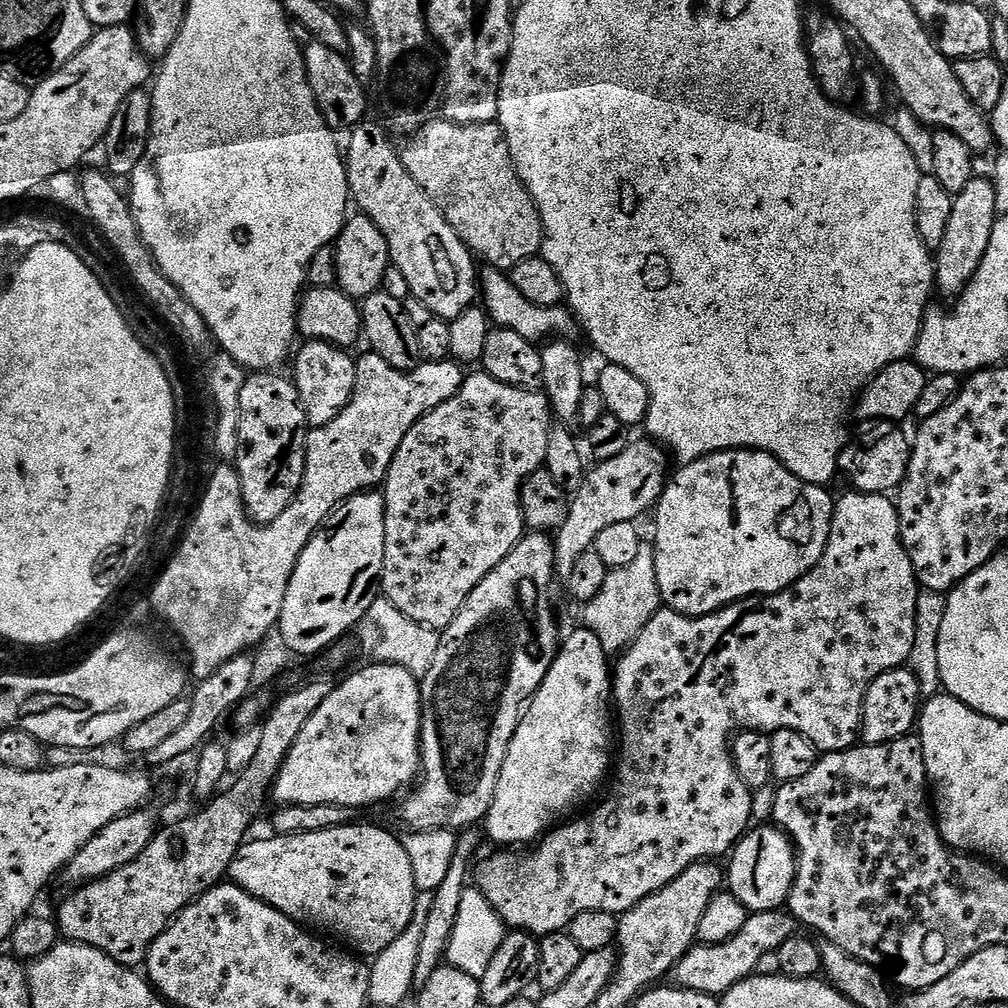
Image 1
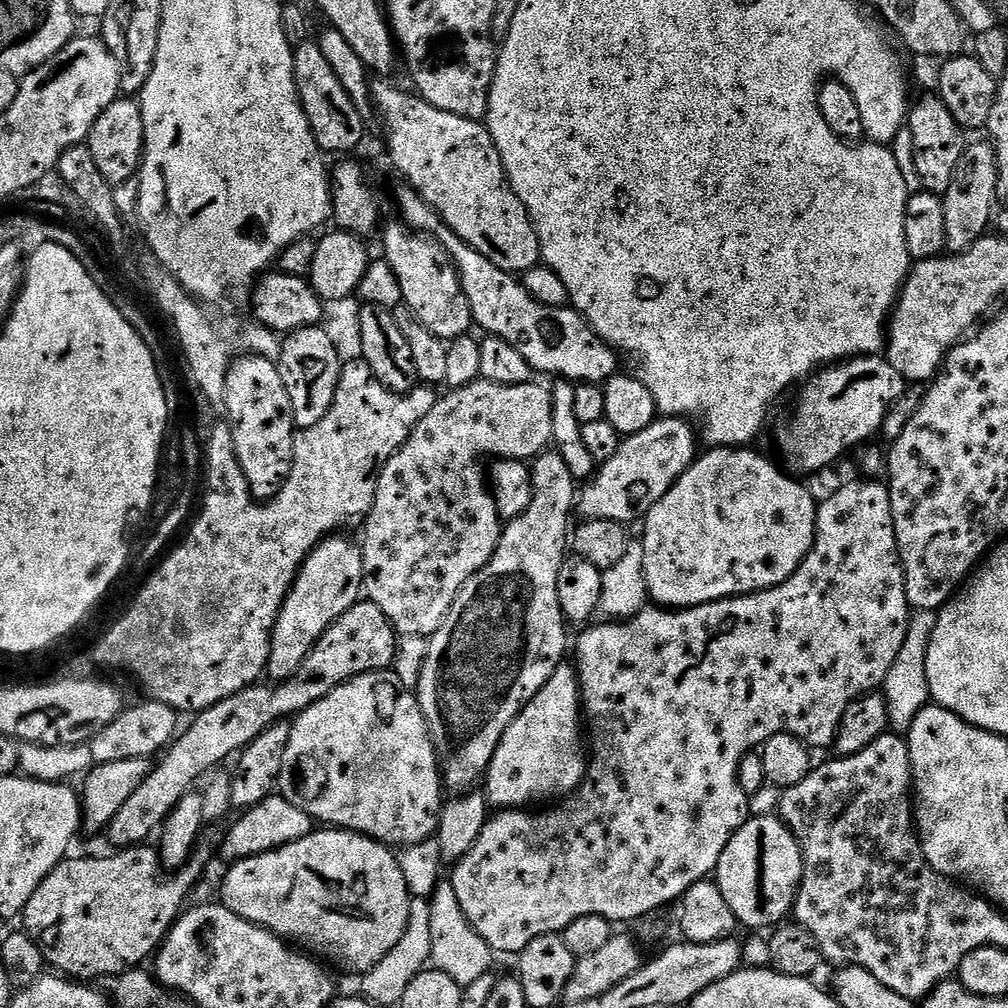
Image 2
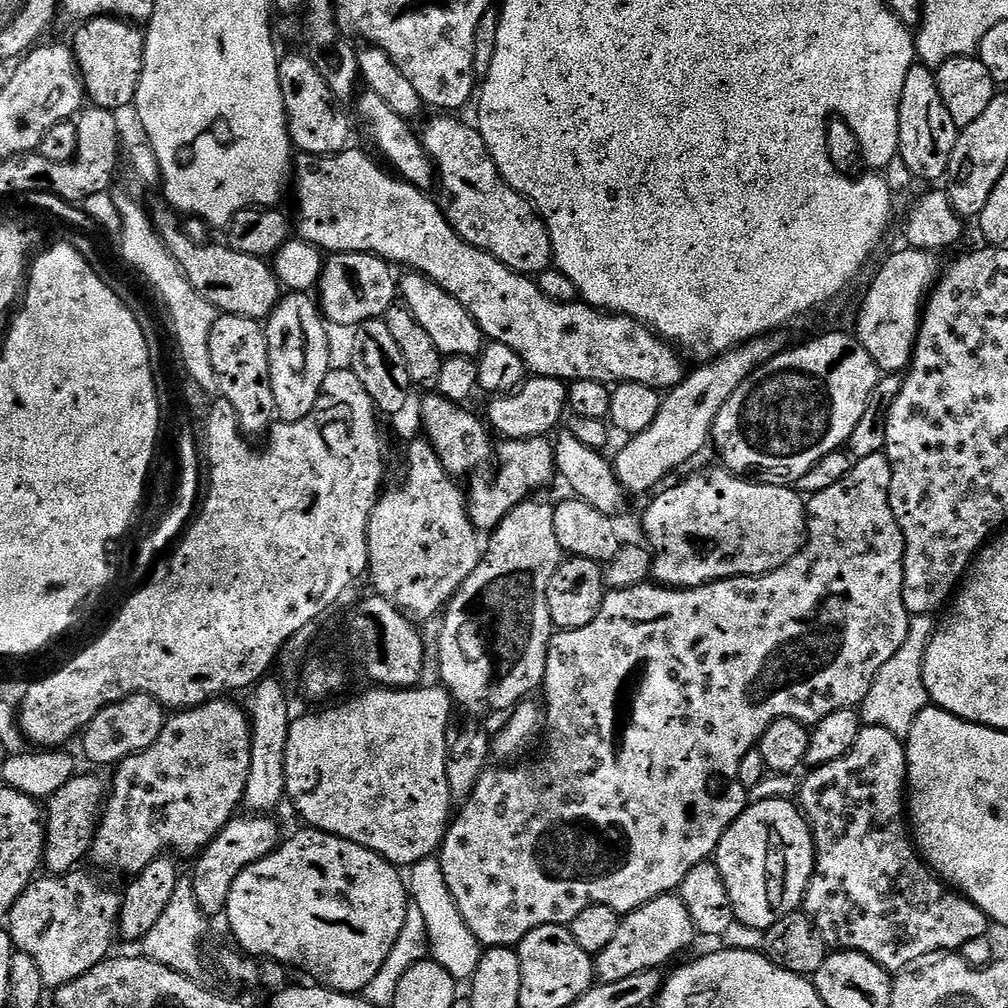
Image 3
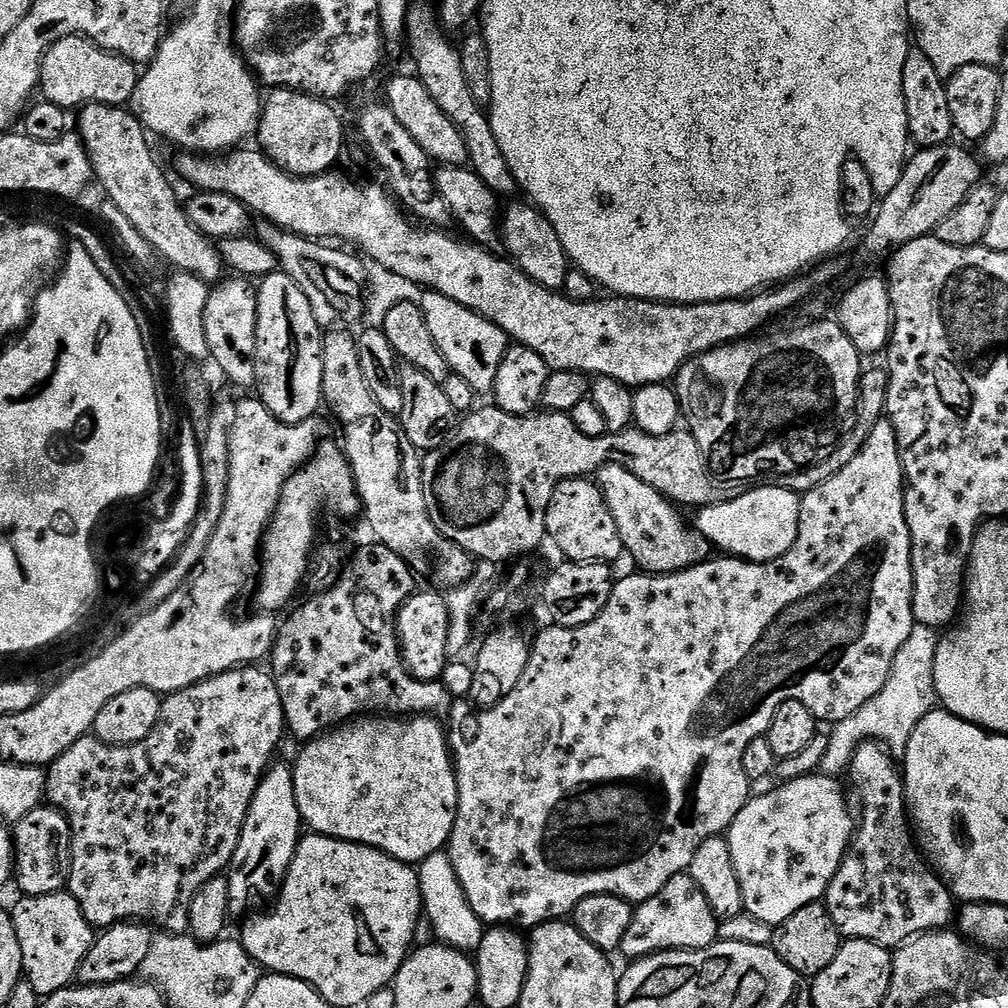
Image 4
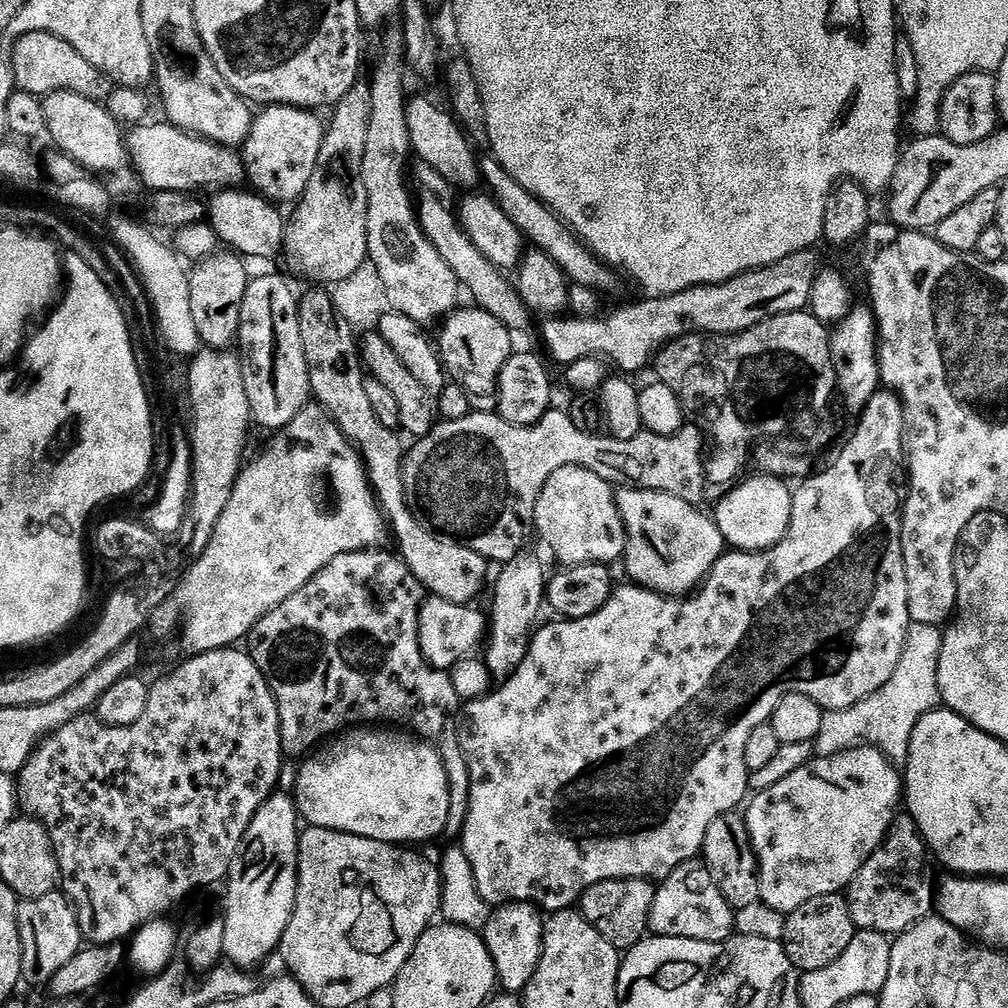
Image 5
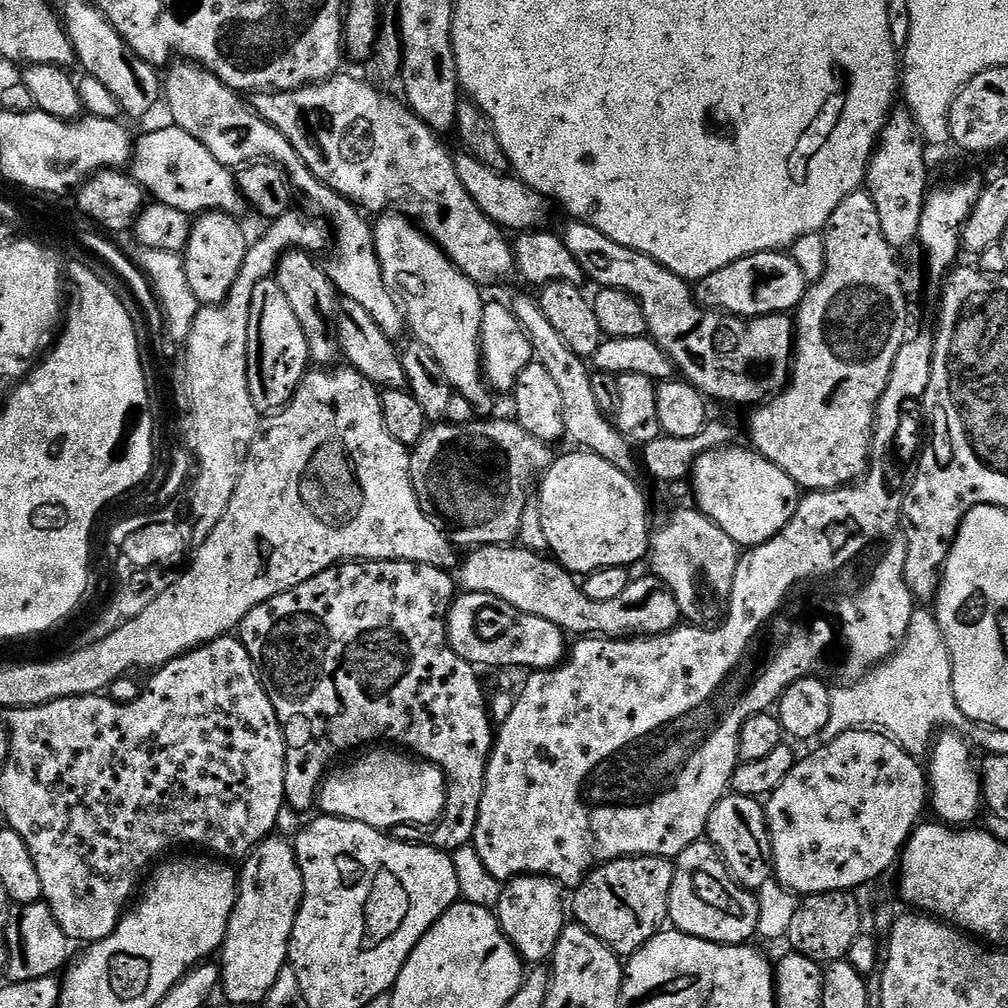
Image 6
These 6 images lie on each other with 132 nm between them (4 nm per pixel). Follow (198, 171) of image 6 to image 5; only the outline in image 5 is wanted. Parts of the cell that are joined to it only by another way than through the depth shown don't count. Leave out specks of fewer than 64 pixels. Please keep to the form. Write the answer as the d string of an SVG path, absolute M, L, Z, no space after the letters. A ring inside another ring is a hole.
M242 188L221 189L211 196L213 198L211 202L209 200L206 208L208 223L214 229L215 234L223 245L247 259L260 258L264 260L275 255L277 257L283 251L287 221L285 216L283 217L280 214L281 209L277 205L265 199L259 193L254 193L250 190L245 190L244 192Z

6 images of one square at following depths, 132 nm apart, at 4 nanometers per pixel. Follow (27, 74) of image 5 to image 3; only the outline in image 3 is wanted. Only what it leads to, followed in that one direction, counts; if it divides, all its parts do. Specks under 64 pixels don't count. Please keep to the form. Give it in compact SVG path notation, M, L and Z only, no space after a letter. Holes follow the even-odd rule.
M98 16L95 20L81 23L76 37L70 40L76 67L84 82L84 95L93 108L121 110L135 105L138 82L144 69L145 33L129 21L110 16Z

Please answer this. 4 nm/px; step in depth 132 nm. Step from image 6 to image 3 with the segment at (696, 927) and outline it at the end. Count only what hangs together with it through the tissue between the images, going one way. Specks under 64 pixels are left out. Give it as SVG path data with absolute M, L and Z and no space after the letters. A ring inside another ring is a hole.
M669 894L667 896L659 896L650 902L646 902L640 908L627 913L621 919L618 926L618 934L614 934L610 946L606 946L606 950L595 953L594 956L594 976L601 984L609 984L610 982L622 982L622 978L630 978L639 972L650 972L653 970L663 969L663 964L671 965L679 952L684 952L692 944L692 939L697 939L698 933L694 922L690 918L690 910L686 910L683 900L679 895Z

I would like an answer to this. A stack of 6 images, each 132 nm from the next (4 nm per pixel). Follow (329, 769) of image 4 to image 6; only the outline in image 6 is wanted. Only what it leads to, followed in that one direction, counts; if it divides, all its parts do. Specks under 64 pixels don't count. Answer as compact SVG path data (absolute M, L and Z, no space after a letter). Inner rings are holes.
M376 746L360 755L364 754L353 764L345 768L333 767L325 775L318 793L318 808L323 815L362 822L381 830L403 824L431 826L440 819L446 806L448 786L446 773L439 764L430 764L388 746Z

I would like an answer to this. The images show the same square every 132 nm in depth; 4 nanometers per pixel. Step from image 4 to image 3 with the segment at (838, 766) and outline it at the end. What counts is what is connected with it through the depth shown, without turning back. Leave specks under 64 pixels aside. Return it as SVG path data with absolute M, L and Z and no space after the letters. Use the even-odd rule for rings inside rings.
M931 615L912 616L909 619L906 642L902 642L898 654L894 654L894 658L890 658L890 662L886 662L886 666L878 670L874 686L870 686L870 694L866 694L864 703L858 709L865 725L885 728L904 738L912 729L920 711L929 707L930 697L924 685L924 655L928 650L928 643L932 641L933 631L934 620Z

